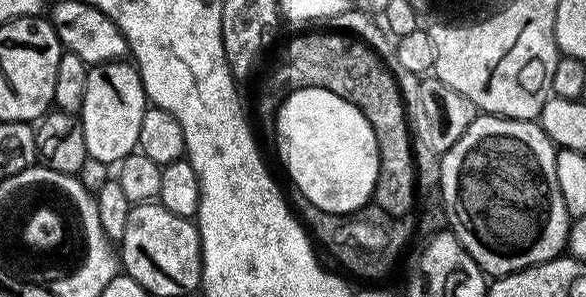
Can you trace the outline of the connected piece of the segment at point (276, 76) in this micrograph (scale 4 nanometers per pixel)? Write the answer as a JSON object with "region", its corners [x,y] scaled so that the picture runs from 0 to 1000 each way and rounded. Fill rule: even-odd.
{"region":[[[561,104],[503,121],[486,158],[486,202],[454,259],[439,320],[440,394],[464,418],[474,360],[486,343],[493,310],[509,293],[558,300],[572,313],[572,327],[585,327],[616,370],[633,434],[640,434],[647,529],[657,522],[657,535],[671,535],[671,549],[657,549],[657,589],[671,589],[671,603],[657,603],[650,630],[684,630],[684,643],[698,630],[705,475],[698,451],[698,397],[691,387],[691,343],[684,337],[684,303],[671,269],[671,249],[635,155],[589,118],[567,118]],[[677,549],[684,549],[684,562],[677,562]]]}

